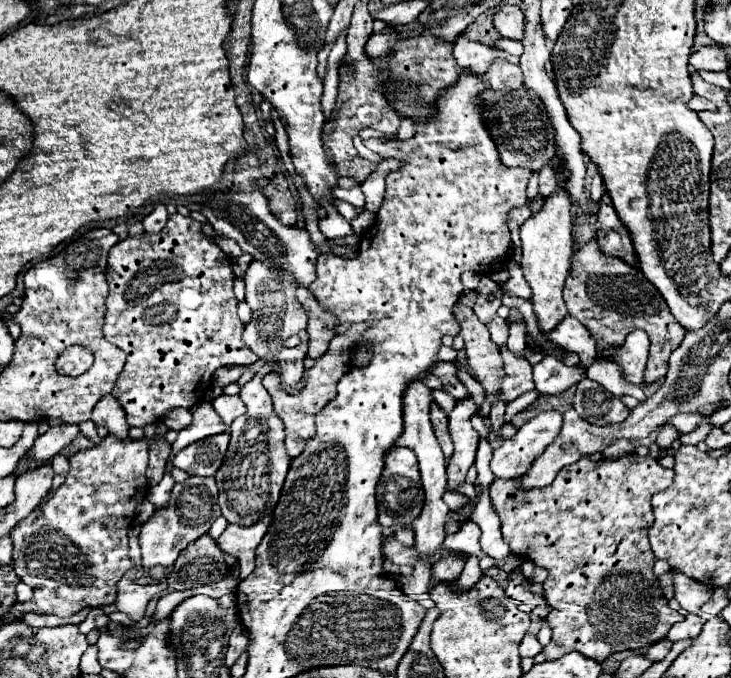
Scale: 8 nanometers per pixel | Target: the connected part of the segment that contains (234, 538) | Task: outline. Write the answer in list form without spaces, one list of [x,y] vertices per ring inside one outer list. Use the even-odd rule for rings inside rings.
[[[264,516],[252,526],[240,526],[240,524],[228,524],[228,528],[222,532],[222,536],[216,540],[222,552],[234,556],[240,564],[240,578],[246,578],[254,570],[254,558],[256,548],[266,534],[266,528],[270,524],[270,516]]]

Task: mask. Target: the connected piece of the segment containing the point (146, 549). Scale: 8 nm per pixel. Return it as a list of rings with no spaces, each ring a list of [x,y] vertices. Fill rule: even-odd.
[[[188,476],[182,484],[174,484],[170,500],[166,506],[156,508],[152,518],[140,528],[140,548],[142,548],[142,566],[166,566],[170,568],[186,544],[194,542],[200,534],[206,534],[214,520],[220,516],[218,508],[218,488],[214,478]]]

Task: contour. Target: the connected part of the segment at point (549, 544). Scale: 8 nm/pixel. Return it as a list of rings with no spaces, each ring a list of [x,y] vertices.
[[[638,454],[600,462],[584,456],[580,462],[562,468],[550,486],[530,492],[518,490],[518,480],[496,478],[492,482],[490,500],[500,516],[502,536],[510,550],[548,570],[544,582],[544,598],[550,604],[546,622],[552,630],[552,642],[544,648],[548,660],[578,650],[586,658],[604,662],[614,652],[638,650],[666,638],[672,624],[684,620],[684,616],[668,606],[660,582],[652,574],[654,554],[648,546],[648,528],[654,522],[650,498],[654,492],[666,490],[672,482],[674,470],[666,470],[654,458],[642,458]]]

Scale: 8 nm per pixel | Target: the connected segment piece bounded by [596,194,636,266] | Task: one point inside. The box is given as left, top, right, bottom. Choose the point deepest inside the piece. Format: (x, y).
(614, 239)

